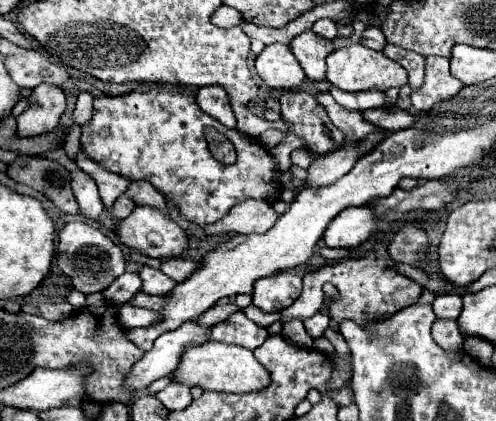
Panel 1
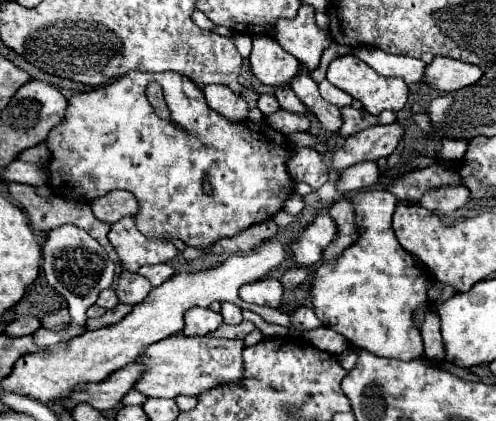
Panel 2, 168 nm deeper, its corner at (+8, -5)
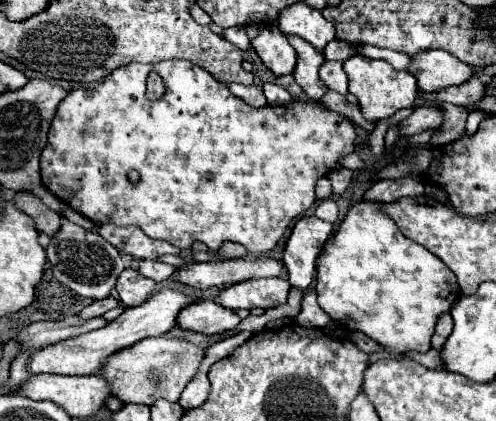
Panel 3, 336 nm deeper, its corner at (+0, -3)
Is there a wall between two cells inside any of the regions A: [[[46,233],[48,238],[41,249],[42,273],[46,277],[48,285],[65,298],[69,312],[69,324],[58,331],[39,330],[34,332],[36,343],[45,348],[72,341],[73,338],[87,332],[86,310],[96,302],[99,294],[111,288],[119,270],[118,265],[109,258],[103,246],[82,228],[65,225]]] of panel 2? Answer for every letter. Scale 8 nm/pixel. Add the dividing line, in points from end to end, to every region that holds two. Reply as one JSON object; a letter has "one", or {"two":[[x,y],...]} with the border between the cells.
{"A":"one"}

